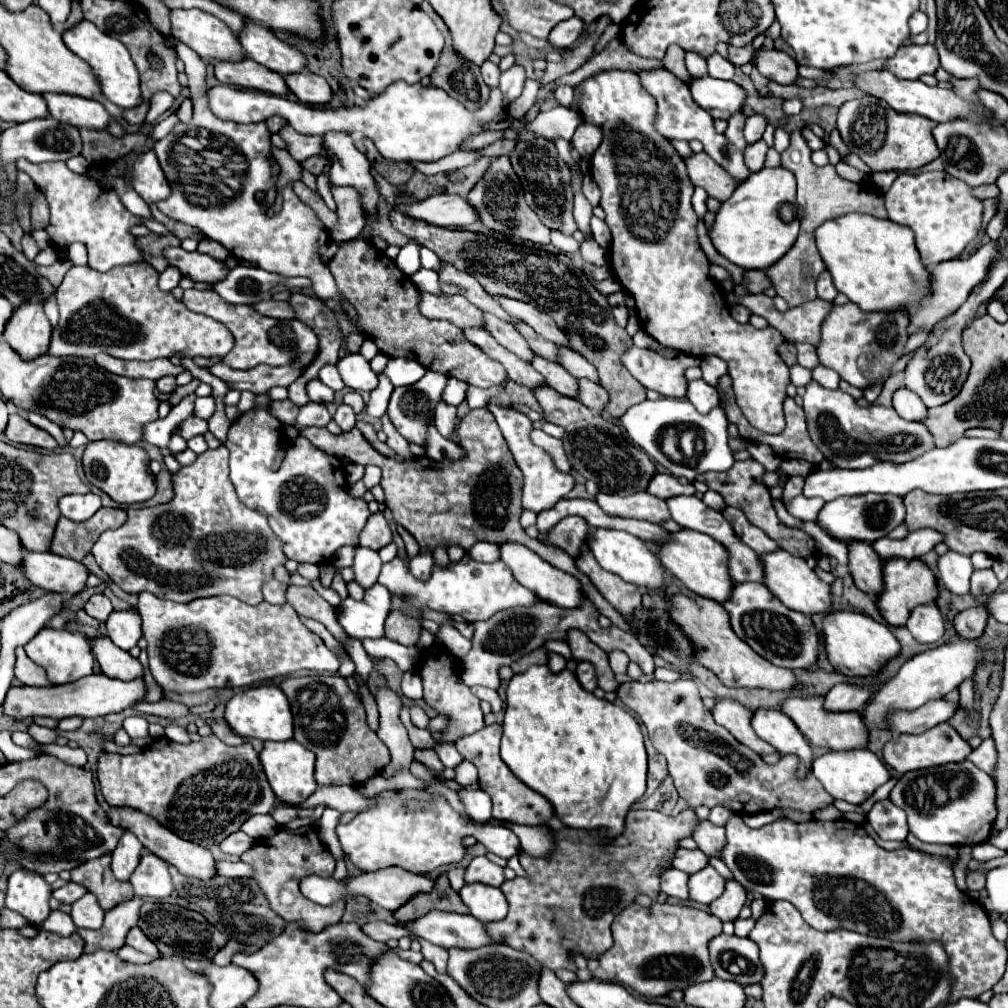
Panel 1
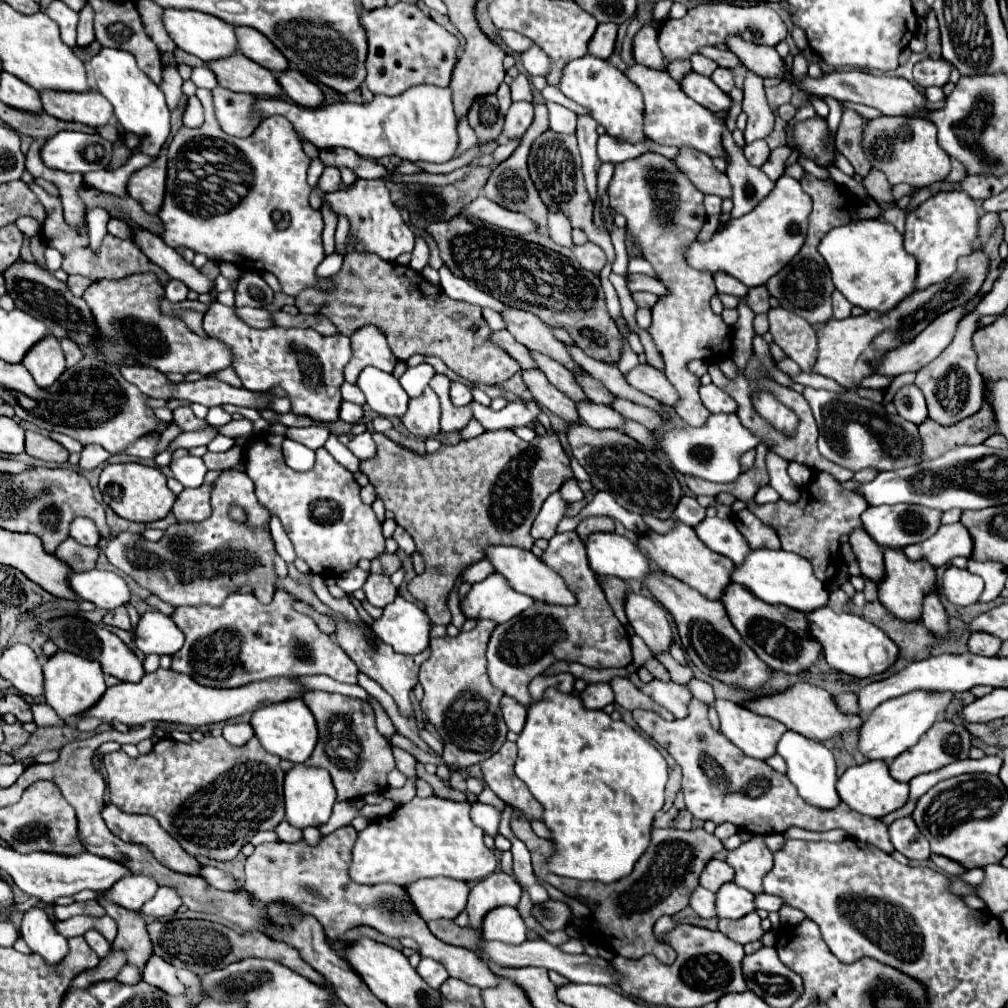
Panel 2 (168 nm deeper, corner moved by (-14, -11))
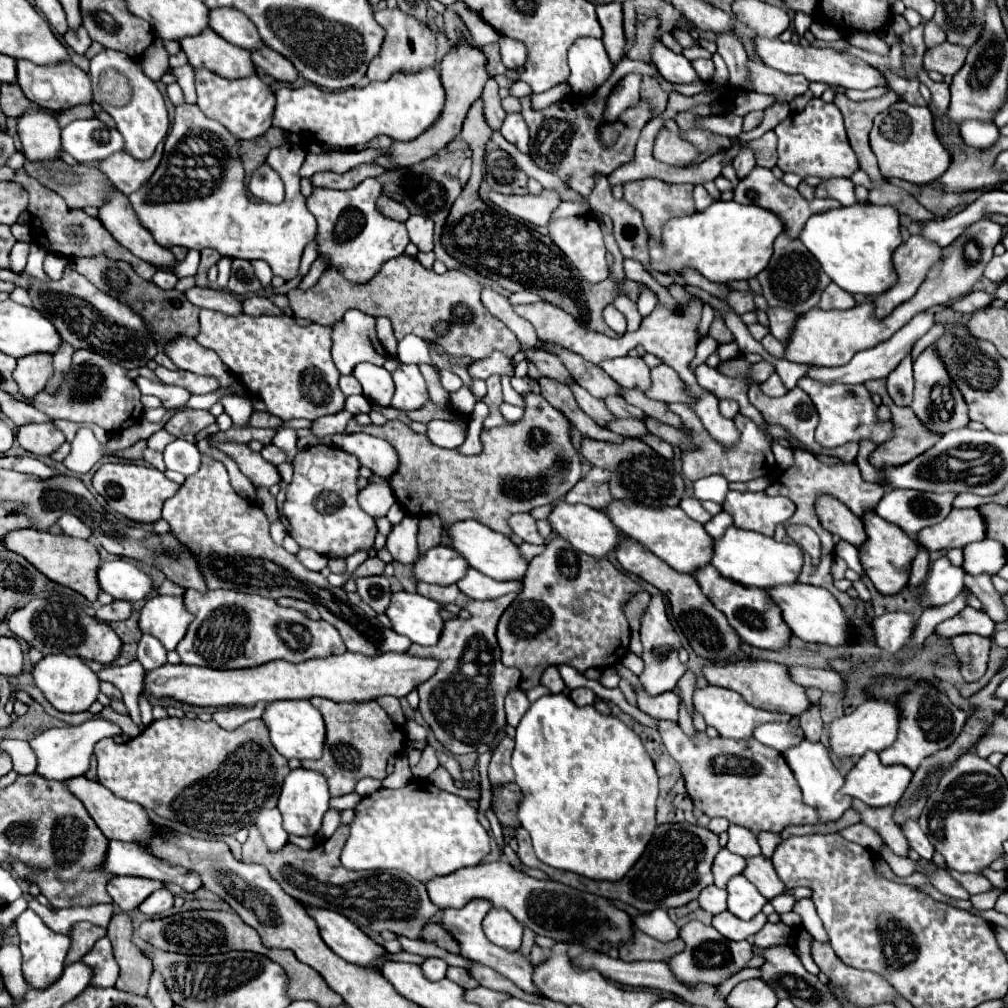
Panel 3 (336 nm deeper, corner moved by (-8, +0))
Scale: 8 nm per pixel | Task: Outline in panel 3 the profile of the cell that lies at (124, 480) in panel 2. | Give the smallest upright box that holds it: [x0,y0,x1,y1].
[94,463,180,523]

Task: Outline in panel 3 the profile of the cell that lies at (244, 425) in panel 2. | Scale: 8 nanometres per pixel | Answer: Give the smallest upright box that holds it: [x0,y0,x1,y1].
[166,409,214,443]

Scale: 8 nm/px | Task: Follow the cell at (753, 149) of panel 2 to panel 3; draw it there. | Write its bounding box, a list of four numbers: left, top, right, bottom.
[732,149,756,179]

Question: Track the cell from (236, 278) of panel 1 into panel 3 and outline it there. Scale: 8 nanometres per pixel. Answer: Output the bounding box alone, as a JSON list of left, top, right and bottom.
[228,259,262,295]

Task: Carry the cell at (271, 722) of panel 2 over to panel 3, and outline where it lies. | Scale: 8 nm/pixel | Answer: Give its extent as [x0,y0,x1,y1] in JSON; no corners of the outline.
[262,701,326,759]

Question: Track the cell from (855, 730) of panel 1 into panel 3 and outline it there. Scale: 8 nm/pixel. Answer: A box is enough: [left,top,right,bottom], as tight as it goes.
[702,659,808,715]

